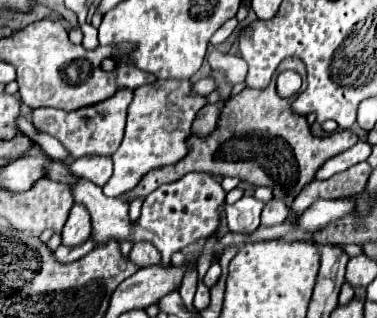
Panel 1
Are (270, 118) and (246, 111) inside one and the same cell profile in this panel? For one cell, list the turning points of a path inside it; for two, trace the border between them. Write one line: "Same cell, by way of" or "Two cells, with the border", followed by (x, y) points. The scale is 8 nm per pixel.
Same cell, by way of (256, 119)

